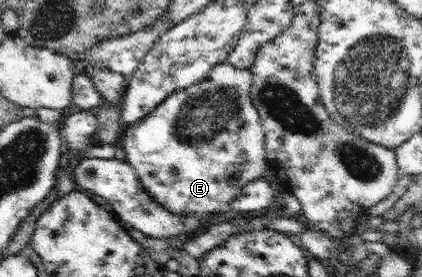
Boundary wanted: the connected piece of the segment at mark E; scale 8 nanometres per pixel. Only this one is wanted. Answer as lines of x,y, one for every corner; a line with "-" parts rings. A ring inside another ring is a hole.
227,61
226,63
216,65
209,73
209,76
204,78
204,81
190,85
190,87
186,87
182,91
174,91
172,95
168,95
160,105
156,106
154,111
142,117
142,120
130,123
127,129
122,131
120,145
125,151
126,161
135,169
141,185
144,186
148,195
155,199
156,203
163,205
168,211
178,216
198,216
198,218
204,218
205,216
210,216
210,213
222,213
222,211
228,210
230,201
240,193
241,189
244,189
247,183
260,178
268,169
265,131
259,113
250,97
252,84
253,79
249,69
240,69

